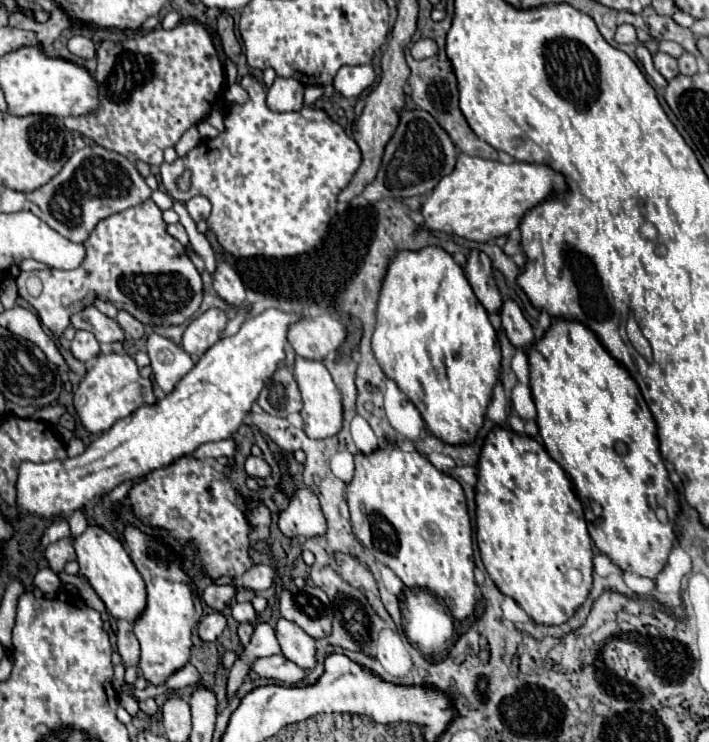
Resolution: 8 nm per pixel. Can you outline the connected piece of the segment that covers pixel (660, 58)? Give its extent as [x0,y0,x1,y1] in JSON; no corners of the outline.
[654,53,678,81]

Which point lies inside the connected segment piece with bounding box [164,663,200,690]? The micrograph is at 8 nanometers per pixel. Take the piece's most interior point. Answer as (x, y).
(188, 676)

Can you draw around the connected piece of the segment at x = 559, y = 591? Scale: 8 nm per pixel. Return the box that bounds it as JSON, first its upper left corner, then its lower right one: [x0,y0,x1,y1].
[474,427,592,625]

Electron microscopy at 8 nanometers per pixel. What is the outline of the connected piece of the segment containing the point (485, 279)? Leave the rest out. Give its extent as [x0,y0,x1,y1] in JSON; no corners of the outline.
[466,249,502,311]

